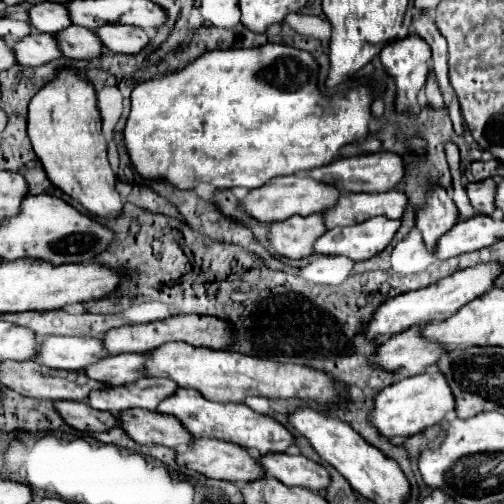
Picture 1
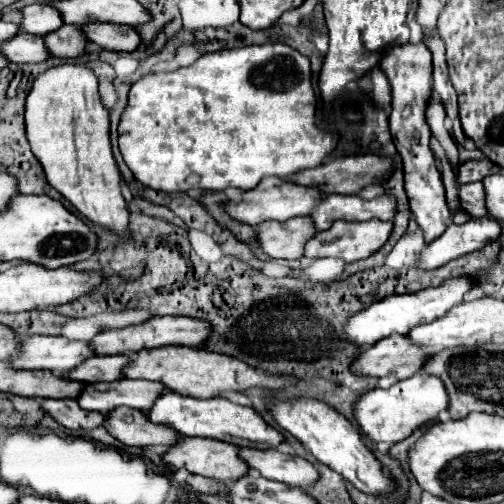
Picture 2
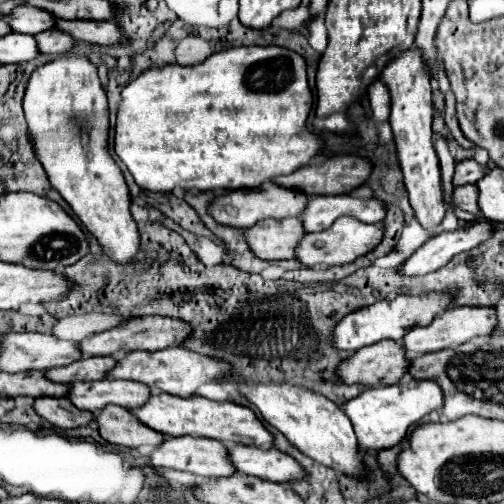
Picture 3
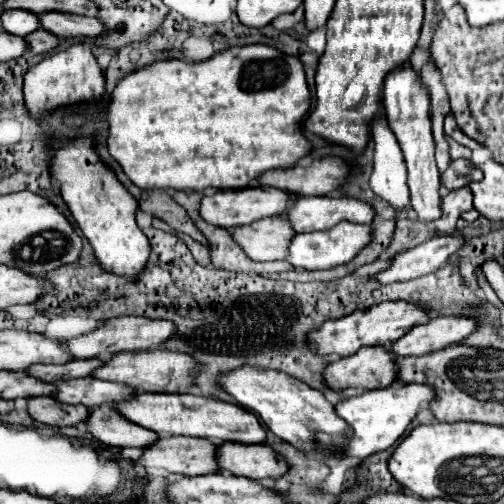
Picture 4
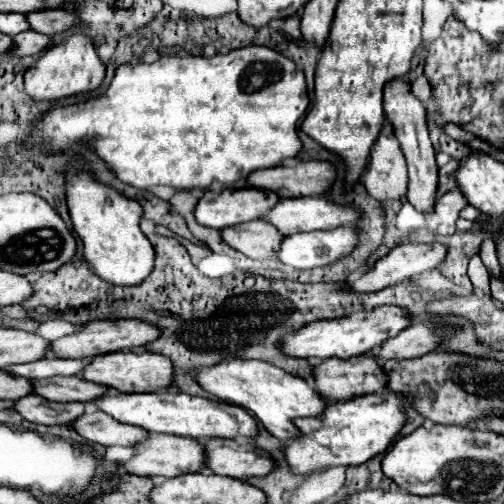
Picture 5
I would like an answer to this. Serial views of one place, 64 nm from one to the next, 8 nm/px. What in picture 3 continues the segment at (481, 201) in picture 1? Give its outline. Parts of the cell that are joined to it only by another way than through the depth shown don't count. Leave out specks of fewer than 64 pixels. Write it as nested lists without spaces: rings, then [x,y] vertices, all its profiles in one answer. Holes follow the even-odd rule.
[[[468,184],[468,186],[458,186],[458,188],[454,188],[454,192],[452,192],[450,204],[456,206],[456,208],[460,208],[460,210],[478,210],[476,198],[478,198],[476,186],[472,186],[472,184]]]

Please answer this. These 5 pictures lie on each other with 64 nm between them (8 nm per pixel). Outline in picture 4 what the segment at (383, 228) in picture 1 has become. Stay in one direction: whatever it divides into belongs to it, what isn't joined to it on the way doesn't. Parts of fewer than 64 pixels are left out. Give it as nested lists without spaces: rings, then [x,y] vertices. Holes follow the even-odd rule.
[[[340,222],[330,230],[322,232],[308,232],[308,234],[296,234],[288,246],[288,262],[294,268],[302,270],[322,270],[322,268],[334,268],[340,264],[350,262],[366,244],[370,242],[370,226],[362,224],[350,224]]]

